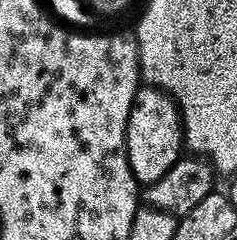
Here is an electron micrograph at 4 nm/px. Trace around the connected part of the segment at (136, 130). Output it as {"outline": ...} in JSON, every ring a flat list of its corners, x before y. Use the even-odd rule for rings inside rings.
{"outline":[[141,85,126,124,126,156,137,183,158,180,158,176,164,175,180,159,184,149,184,123,180,121,180,107,176,101,156,86]]}

